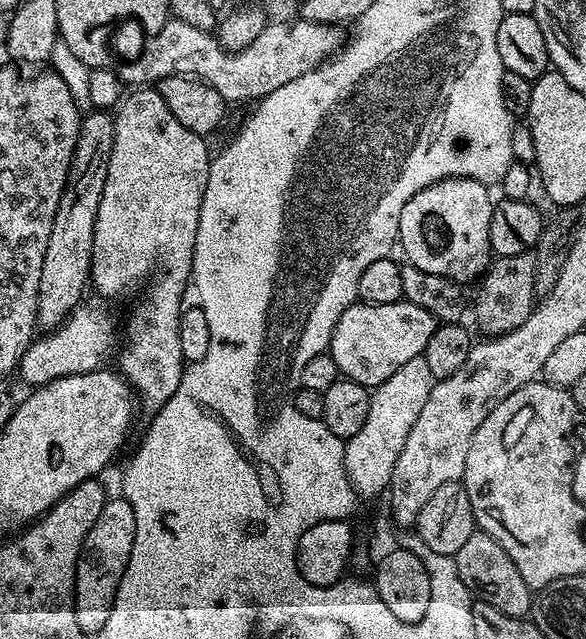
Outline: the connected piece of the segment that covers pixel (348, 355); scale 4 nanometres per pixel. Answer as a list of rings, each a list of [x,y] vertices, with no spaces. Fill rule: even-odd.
[[[358,301],[351,304],[339,317],[331,333],[327,353],[344,378],[374,389],[387,381],[411,358],[424,356],[427,341],[431,341],[431,333],[435,333],[438,325],[438,319],[427,309],[406,301],[387,305]]]

